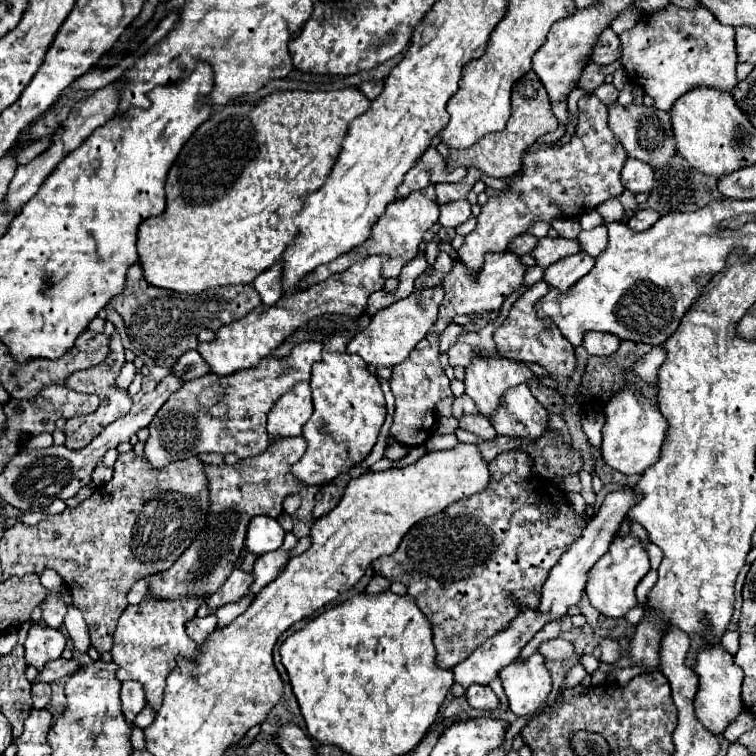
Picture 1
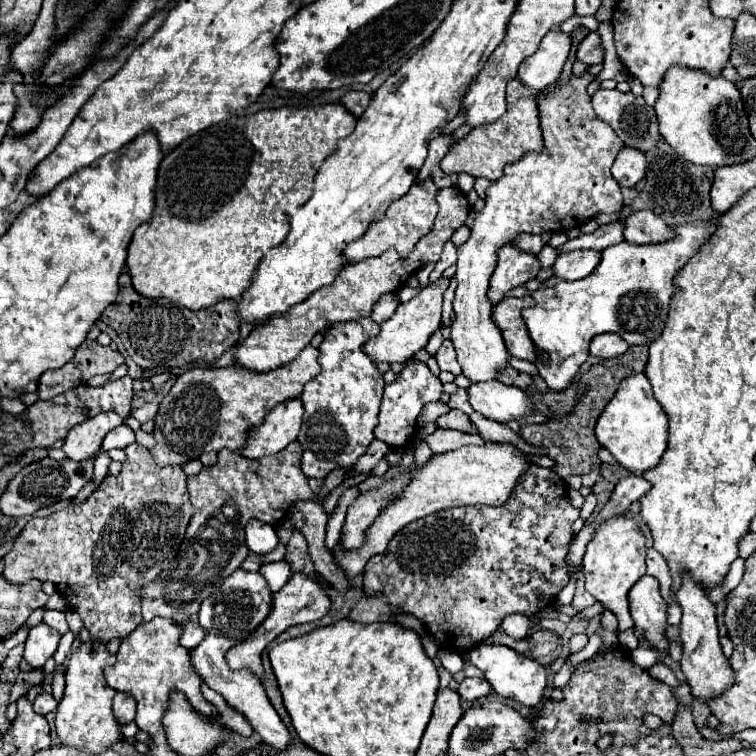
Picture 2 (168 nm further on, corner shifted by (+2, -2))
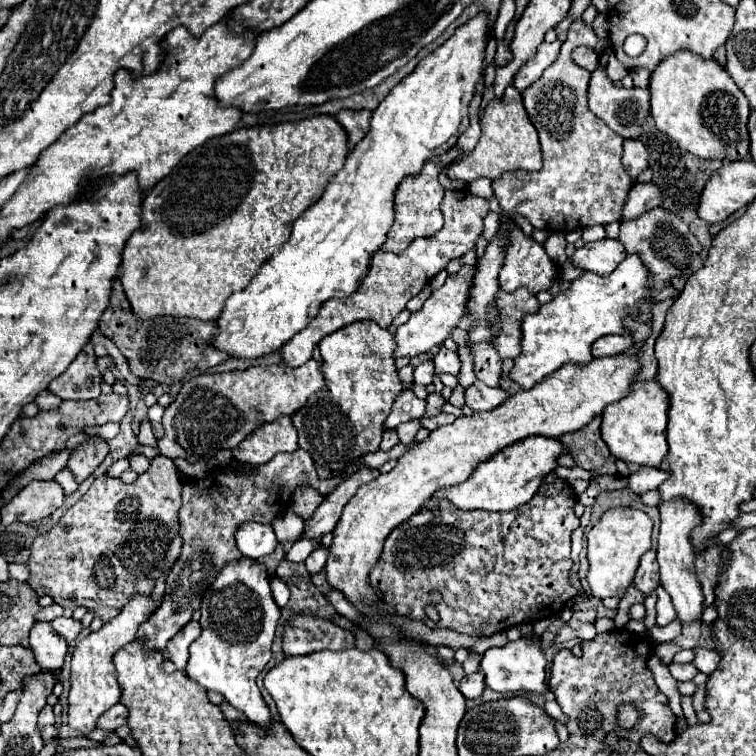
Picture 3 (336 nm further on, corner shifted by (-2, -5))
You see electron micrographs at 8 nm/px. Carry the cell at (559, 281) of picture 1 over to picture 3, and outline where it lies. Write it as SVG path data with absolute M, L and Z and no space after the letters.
M603 239L595 243L585 243L581 249L575 249L569 261L585 271L609 275L625 259L625 255L627 251L617 239Z

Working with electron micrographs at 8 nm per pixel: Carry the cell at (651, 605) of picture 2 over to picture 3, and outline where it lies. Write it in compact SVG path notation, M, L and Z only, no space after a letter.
M647 551L639 563L637 575L633 579L633 585L637 591L641 591L645 597L649 597L657 585L659 585L659 565L657 565L657 557L655 551Z

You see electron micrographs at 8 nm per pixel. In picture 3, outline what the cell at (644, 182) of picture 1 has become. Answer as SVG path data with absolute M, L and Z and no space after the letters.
M627 139L623 145L623 167L629 173L629 177L635 181L639 173L643 173L647 165L647 151L641 141Z

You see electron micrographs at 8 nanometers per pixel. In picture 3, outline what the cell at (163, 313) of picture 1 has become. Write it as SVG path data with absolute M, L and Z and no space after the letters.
M119 279L113 281L113 303L99 321L103 335L115 341L121 353L127 357L131 371L141 379L153 379L157 383L177 383L191 369L207 369L229 359L229 353L215 349L211 339L217 333L217 321L199 321L187 317L155 317L149 321L139 321L129 307L123 285Z

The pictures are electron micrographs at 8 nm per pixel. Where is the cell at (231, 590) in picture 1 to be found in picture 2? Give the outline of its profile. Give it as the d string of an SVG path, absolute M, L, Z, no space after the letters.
M239 568L231 576L227 576L219 592L201 602L199 624L207 634L203 642L191 650L191 668L211 690L219 692L231 708L235 708L239 714L247 718L251 728L261 736L265 744L273 748L287 748L287 742L291 742L291 734L287 726L281 722L271 702L267 700L261 680L251 670L231 670L225 660L225 654L233 646L247 640L247 636L251 636L253 630L257 630L257 626L269 616L271 598L273 592L269 590L265 578L259 572L247 572Z

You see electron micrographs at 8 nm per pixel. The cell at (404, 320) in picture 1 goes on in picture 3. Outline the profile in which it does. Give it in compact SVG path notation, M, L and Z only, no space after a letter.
M463 267L459 273L449 275L445 285L435 289L431 293L431 297L423 303L423 307L419 311L411 313L407 323L397 327L397 331L395 331L397 347L395 347L393 357L415 357L415 355L427 353L435 345L441 345L451 335L451 329L457 327L459 319L467 313L465 303L467 303L467 297L469 297L471 279L473 279L473 267Z

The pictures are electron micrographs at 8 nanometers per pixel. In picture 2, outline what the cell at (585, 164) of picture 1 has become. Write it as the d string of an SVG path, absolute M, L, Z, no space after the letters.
M569 78L559 88L547 92L541 90L537 94L539 104L539 126L543 132L545 148L539 154L525 154L519 162L513 162L505 168L505 174L491 182L487 188L485 208L477 214L471 238L457 248L457 290L453 300L453 312L455 320L451 324L451 342L457 352L457 362L463 368L463 374L471 382L483 382L493 380L499 370L507 366L507 348L501 338L501 330L491 318L493 304L487 298L489 290L489 278L497 266L497 250L509 242L515 240L517 234L529 232L529 234L541 234L541 232L567 232L571 228L579 228L583 222L595 218L601 212L619 212L623 208L623 196L619 184L611 176L611 166L617 156L617 152L623 148L623 142L619 136L607 126L603 120L597 118L597 114L591 108L591 98L587 94L587 86L591 84L591 78Z

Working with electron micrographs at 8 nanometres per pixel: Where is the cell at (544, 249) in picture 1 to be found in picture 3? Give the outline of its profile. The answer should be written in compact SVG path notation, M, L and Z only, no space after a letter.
M635 183L633 189L629 191L627 203L623 205L621 221L635 219L655 207L661 205L661 191L653 183Z

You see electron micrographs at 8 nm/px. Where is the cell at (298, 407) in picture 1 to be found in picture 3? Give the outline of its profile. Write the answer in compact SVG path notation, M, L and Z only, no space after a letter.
M283 415L271 423L261 423L247 439L243 439L233 449L233 457L241 463L261 465L281 451L291 453L295 449L297 433L291 425L291 415Z

